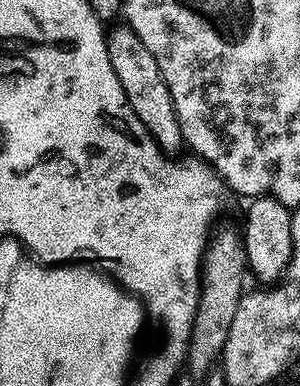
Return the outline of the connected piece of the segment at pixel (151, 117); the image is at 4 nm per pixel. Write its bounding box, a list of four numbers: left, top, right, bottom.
[106,22,185,154]

